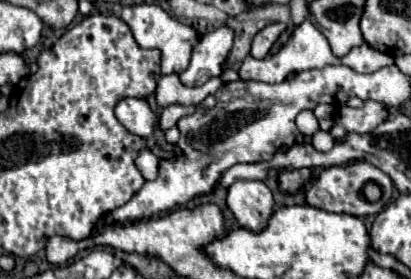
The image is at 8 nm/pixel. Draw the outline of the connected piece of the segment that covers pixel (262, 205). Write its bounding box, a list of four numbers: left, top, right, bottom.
[226,181,276,233]

